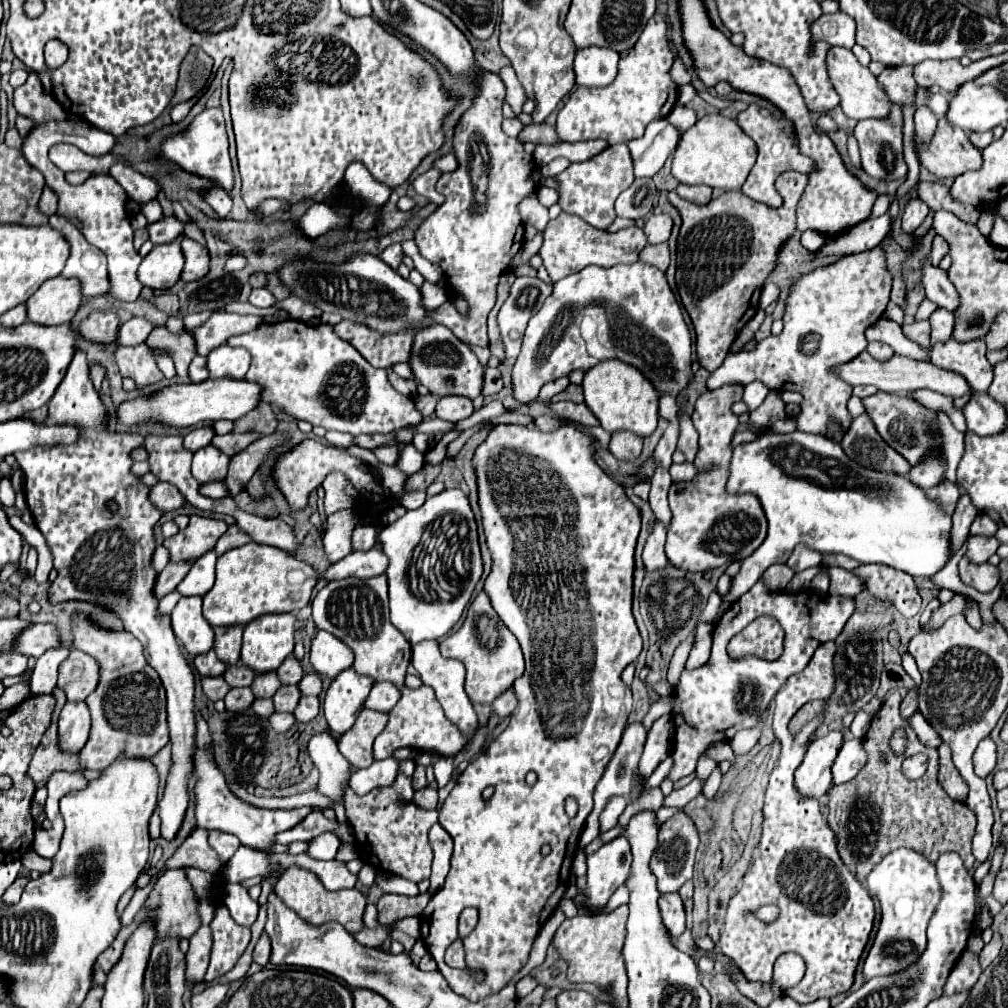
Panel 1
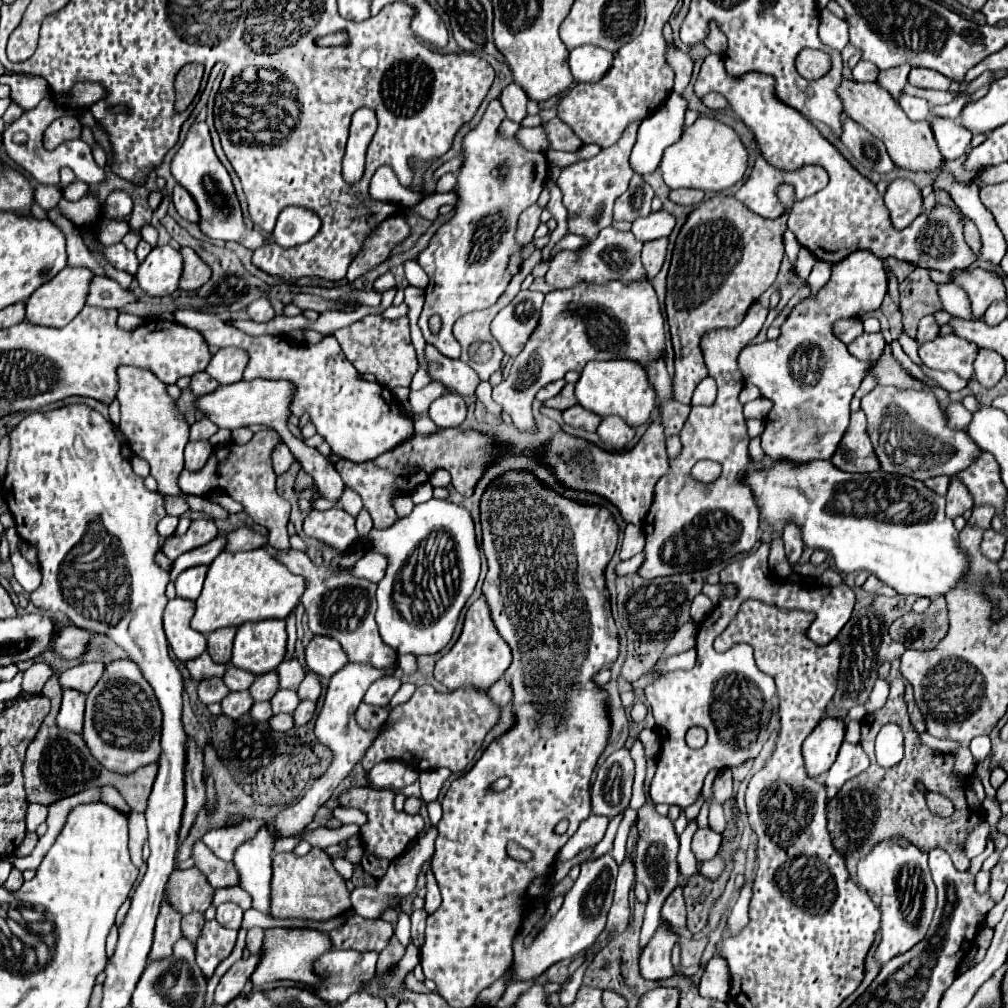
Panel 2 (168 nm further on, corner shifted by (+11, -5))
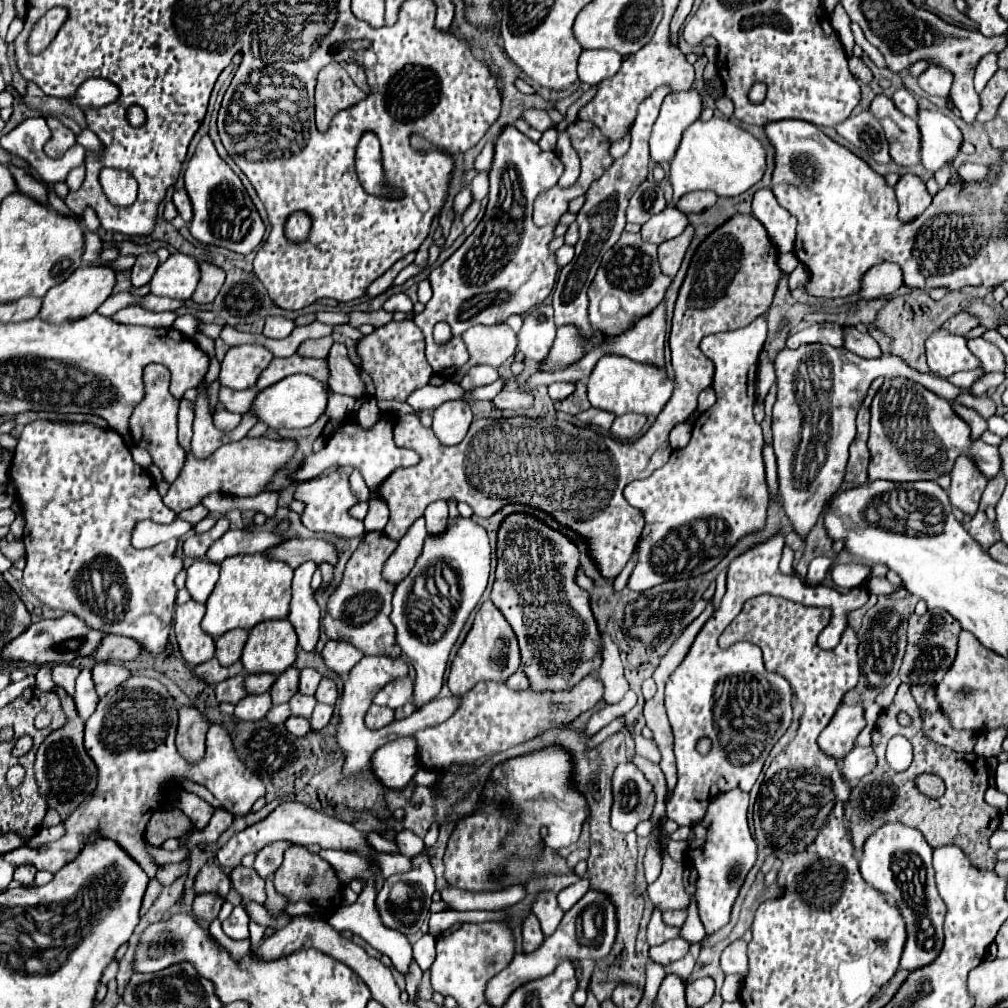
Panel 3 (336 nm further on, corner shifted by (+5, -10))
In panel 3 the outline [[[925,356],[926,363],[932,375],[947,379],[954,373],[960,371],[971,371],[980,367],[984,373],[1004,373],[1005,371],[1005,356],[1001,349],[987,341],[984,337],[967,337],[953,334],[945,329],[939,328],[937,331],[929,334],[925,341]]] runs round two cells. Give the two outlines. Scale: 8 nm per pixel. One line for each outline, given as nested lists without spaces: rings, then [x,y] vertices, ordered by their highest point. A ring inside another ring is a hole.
[[[939,328],[925,341],[926,363],[932,375],[947,379],[960,371],[981,366],[980,360],[967,348],[966,338]]]
[[[982,336],[967,337],[966,343],[969,351],[980,360],[980,368],[984,370],[984,373],[1004,373],[1005,356],[995,343],[987,341]]]

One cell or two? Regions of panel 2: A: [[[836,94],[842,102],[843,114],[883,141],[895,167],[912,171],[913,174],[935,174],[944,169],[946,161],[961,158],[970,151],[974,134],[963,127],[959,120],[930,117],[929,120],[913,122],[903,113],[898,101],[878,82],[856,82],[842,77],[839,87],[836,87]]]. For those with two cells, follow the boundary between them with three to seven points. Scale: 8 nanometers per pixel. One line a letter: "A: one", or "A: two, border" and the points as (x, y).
A: two, border (929, 120), (934, 140), (946, 160)

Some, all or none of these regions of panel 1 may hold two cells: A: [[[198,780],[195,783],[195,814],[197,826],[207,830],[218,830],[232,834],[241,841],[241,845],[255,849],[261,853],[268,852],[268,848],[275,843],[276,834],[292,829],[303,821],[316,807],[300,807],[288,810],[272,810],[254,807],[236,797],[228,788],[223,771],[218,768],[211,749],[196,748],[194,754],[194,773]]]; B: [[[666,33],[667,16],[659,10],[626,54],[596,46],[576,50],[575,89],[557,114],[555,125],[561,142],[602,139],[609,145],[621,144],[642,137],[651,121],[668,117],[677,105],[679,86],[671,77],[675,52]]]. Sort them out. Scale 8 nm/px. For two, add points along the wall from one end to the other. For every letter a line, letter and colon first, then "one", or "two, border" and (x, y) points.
A: one
B: two, border (621, 54), (616, 66), (616, 74), (609, 84), (599, 87), (575, 86)

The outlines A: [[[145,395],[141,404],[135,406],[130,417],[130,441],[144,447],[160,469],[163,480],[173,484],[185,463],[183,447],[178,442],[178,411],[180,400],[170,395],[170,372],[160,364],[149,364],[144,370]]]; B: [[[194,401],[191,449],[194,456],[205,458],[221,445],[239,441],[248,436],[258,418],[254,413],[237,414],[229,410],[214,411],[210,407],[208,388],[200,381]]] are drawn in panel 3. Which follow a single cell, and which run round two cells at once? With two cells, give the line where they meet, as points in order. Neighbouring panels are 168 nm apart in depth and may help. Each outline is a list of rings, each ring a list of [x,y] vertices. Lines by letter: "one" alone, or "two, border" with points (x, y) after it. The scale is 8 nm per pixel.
A: one
B: two, border (214, 411), (212, 414), (213, 422), (222, 430), (235, 428), (243, 415)

